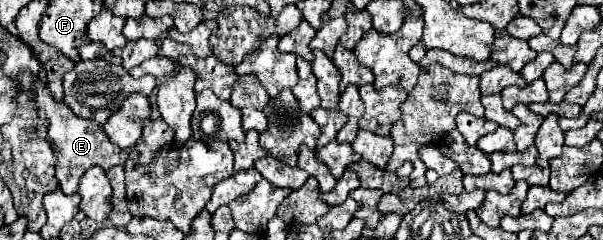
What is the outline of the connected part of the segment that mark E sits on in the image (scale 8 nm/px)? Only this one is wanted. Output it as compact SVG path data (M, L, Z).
M22 76L22 86L24 88L34 88L36 94L36 106L38 106L38 114L42 118L48 120L48 136L56 146L56 178L60 182L60 190L66 194L74 194L78 190L78 182L82 178L82 174L92 168L92 166L102 166L104 170L108 170L110 166L120 164L120 148L110 142L110 138L106 136L106 132L94 124L92 120L84 120L78 118L64 102L56 102L46 84L42 80L34 80L30 84L32 76Z

